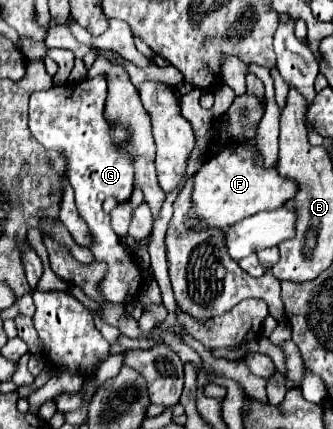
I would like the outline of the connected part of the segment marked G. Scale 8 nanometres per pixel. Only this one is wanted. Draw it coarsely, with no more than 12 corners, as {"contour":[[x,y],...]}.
{"contour":[[107,78],[34,92],[29,128],[65,158],[99,292],[133,302],[137,260],[103,200],[129,200],[131,158],[103,108]]}

